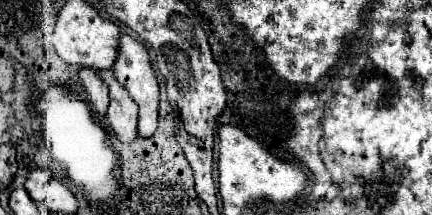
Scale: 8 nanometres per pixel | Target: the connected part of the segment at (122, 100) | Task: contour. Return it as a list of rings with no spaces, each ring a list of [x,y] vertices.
[[[96,70],[96,76],[100,76],[108,90],[110,90],[110,106],[108,106],[108,124],[122,142],[132,142],[138,136],[138,106],[129,96],[126,88],[116,80],[114,72]]]

